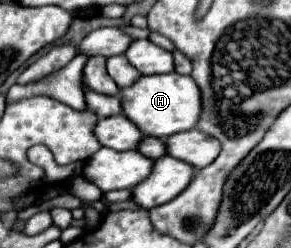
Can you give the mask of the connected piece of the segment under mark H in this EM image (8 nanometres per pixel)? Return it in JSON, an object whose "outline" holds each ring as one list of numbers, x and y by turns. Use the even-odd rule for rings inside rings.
{"outline":[[177,72,157,74,157,76,141,76,135,84,121,88,119,92,123,114,145,134,155,138,169,138,171,134,185,132,195,128,197,118,201,114,201,92,191,76,183,76]]}

